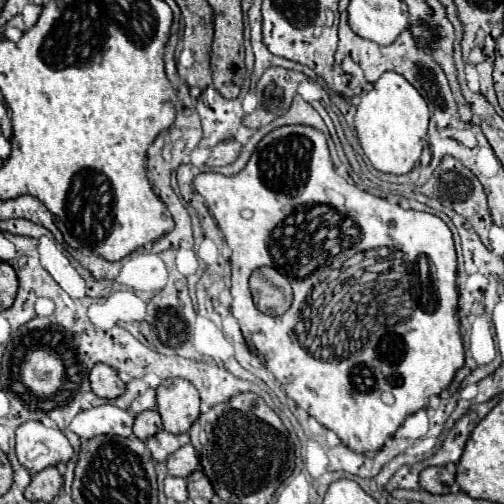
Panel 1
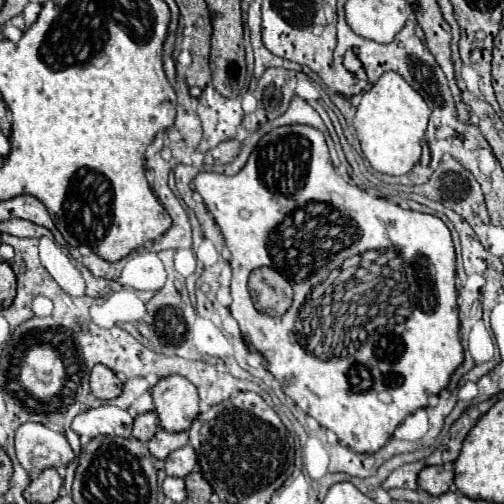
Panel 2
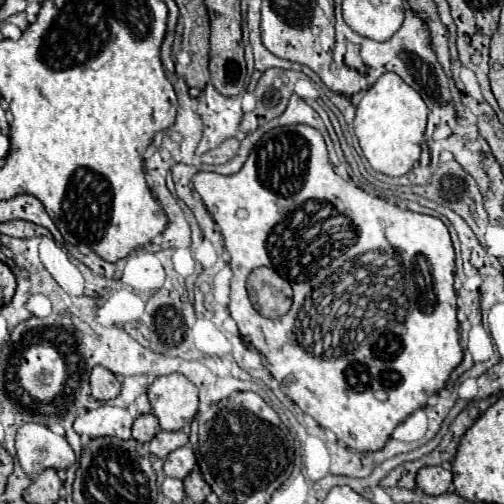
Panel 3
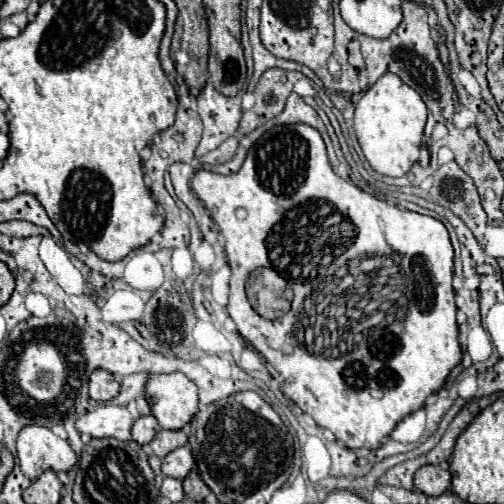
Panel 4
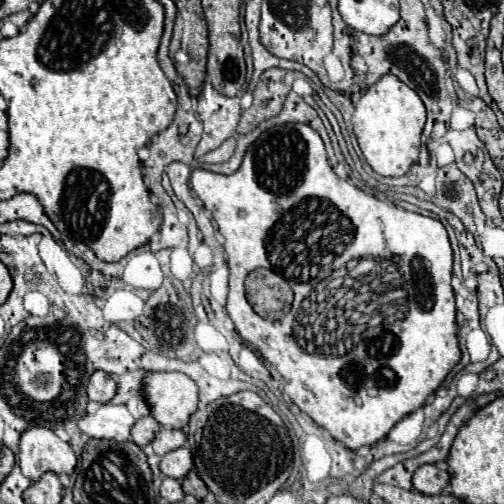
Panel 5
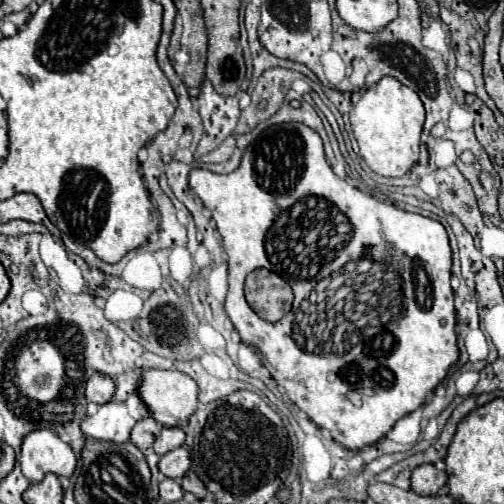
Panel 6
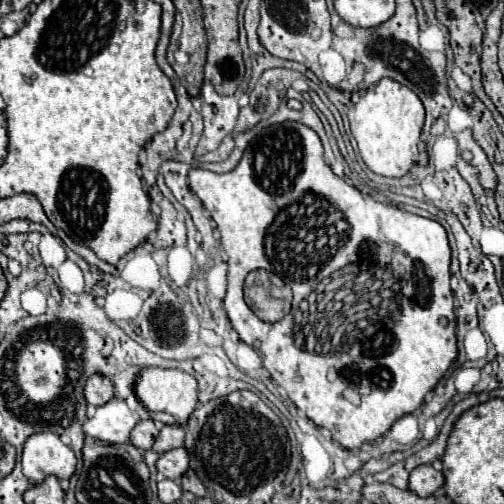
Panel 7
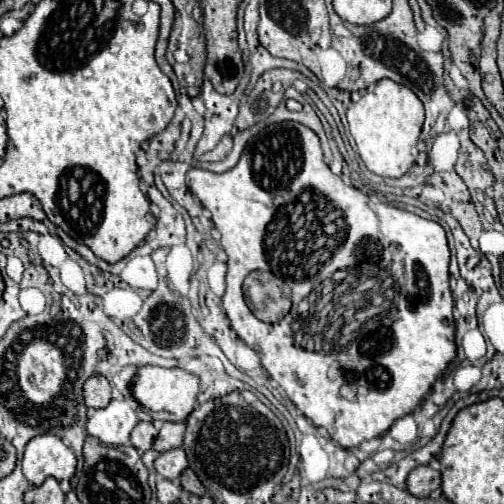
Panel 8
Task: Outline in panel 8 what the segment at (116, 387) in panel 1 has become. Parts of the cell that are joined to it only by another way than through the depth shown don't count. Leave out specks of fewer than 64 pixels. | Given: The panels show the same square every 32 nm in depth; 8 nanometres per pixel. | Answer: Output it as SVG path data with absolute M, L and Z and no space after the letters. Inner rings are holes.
M90 376L84 384L84 402L88 408L104 408L110 402L112 386L104 376Z

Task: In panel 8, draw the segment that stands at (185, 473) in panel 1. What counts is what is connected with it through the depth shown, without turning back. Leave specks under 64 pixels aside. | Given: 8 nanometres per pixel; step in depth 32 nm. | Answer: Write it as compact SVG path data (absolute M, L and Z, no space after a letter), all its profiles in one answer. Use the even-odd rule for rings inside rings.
M174 448L168 452L162 452L158 460L154 462L154 468L158 474L162 474L168 480L176 480L186 468L188 468L188 458L182 448Z

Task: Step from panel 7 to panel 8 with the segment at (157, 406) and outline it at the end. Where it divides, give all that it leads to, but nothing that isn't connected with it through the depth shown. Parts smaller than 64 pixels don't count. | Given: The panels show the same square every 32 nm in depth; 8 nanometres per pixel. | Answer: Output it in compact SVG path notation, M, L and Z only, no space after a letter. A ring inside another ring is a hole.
M142 366L132 382L134 398L152 414L152 420L162 422L186 422L190 412L196 406L198 396L198 378L180 368L160 368L160 366Z

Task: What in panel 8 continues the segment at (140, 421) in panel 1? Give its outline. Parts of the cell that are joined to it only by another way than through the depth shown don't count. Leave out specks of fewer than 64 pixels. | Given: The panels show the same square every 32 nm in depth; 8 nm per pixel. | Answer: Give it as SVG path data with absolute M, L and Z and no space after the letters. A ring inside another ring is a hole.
M138 422L136 428L132 430L132 436L130 436L130 442L134 448L138 448L140 452L146 452L152 448L154 444L154 438L156 438L156 426L152 422Z

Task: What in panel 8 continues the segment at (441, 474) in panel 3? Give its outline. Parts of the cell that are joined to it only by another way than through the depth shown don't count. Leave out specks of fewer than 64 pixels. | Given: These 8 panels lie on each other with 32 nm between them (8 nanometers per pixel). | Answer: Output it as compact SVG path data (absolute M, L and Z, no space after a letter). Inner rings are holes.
M416 466L408 476L408 492L418 498L430 496L436 488L440 488L440 484L442 484L440 472L430 466Z

